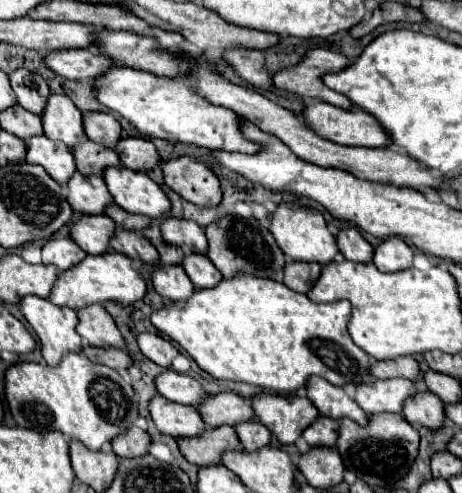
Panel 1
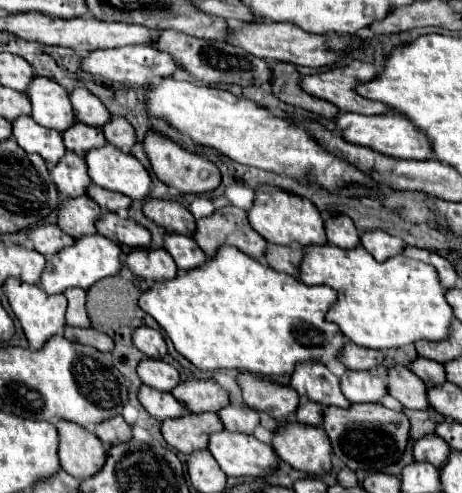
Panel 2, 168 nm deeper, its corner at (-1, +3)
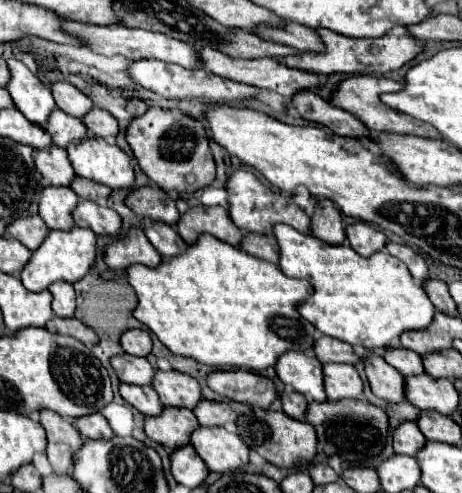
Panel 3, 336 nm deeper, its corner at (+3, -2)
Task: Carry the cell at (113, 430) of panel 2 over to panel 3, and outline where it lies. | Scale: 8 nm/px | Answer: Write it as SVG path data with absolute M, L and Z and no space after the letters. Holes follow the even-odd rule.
M90 414L88 418L78 418L76 428L84 438L90 440L110 440L114 436L108 420L102 414Z

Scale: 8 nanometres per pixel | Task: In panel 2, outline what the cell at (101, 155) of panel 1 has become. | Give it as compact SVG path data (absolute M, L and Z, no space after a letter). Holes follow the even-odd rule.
M78 123L72 125L72 129L66 129L62 133L64 137L64 145L68 151L84 157L88 149L92 147L102 147L106 141L104 141L104 133L102 129L96 129L96 127L88 127L84 123Z

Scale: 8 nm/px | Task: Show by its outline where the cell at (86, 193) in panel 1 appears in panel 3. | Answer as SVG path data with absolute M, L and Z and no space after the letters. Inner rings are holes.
M50 146L48 150L38 150L34 154L36 170L42 174L48 186L70 186L76 172L68 160L68 154L60 146Z

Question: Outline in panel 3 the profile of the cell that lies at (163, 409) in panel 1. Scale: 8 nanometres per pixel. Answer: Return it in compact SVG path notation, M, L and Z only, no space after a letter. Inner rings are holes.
M120 384L122 398L134 406L144 416L158 416L162 414L164 406L152 386L134 386L134 384Z

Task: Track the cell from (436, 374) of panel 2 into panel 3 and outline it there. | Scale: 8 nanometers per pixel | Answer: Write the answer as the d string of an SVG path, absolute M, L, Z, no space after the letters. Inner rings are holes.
M396 346L396 348L388 348L384 354L384 360L394 366L402 376L418 376L424 374L424 364L422 358L418 354L410 354L408 350Z

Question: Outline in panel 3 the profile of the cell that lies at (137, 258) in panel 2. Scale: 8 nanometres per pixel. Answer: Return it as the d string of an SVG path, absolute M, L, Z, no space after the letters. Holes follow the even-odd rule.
M130 230L126 238L118 238L104 252L104 260L114 270L126 270L134 264L144 264L156 268L162 262L162 256L150 244L142 230Z

